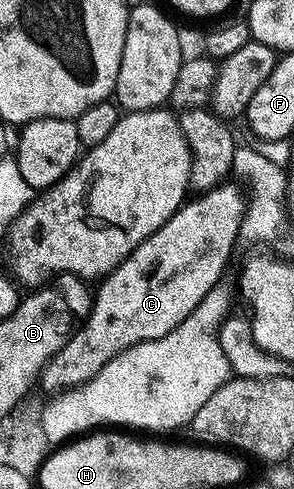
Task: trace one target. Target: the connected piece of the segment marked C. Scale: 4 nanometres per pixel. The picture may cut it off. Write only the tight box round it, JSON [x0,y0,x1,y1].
[43,183,247,387]

